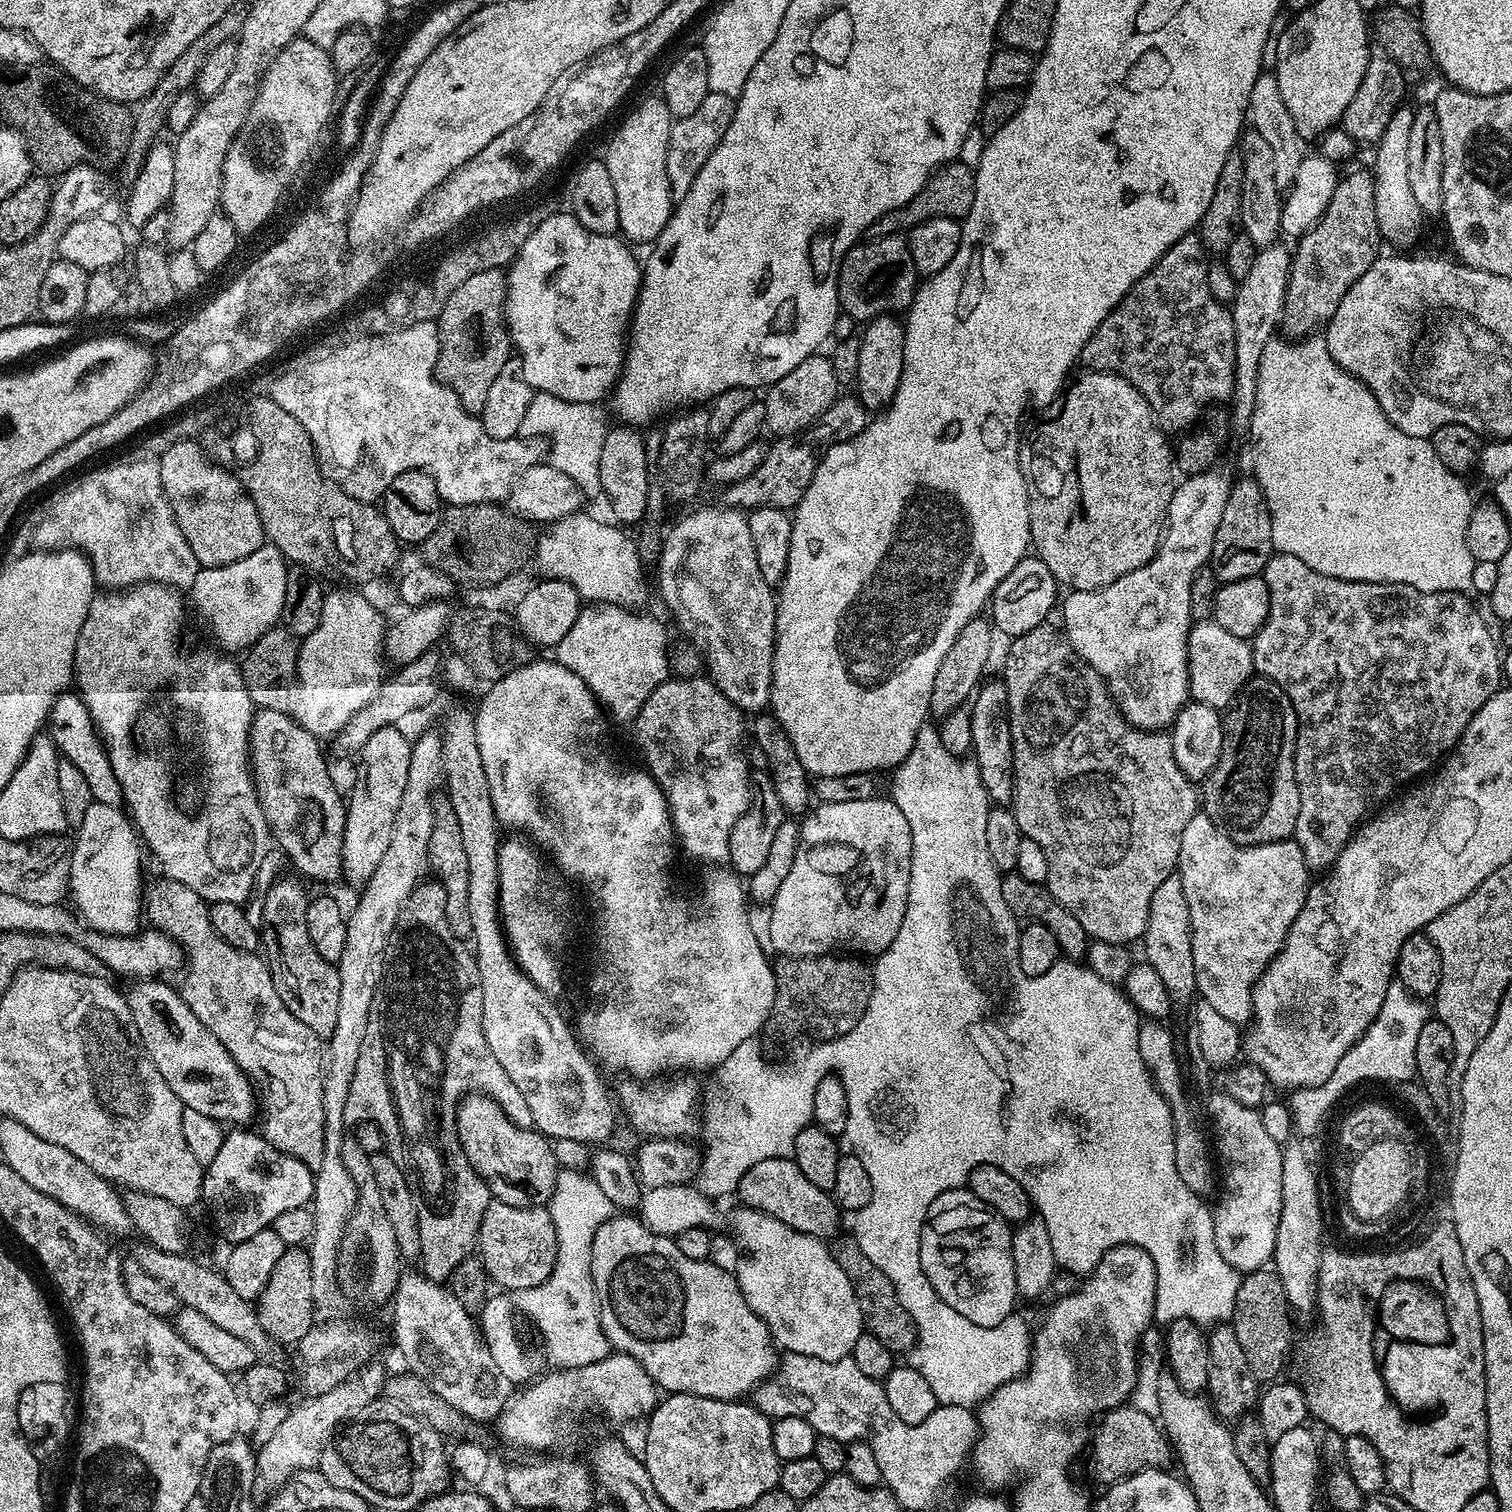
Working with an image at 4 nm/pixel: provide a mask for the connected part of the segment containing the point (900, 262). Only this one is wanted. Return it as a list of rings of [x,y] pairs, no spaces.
[[[903,235],[883,236],[877,240],[865,239],[850,249],[842,258],[838,274],[838,298],[843,315],[852,316],[857,322],[867,322],[885,314],[903,313],[912,305],[918,287],[918,273],[914,258],[910,258],[908,241]]]

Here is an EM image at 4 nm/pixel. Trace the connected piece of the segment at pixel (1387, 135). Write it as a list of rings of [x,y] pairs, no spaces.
[[[1401,106],[1392,113],[1382,138],[1376,141],[1374,145],[1376,157],[1373,158],[1372,165],[1370,165],[1376,181],[1374,200],[1381,237],[1398,244],[1402,247],[1399,249],[1402,250],[1411,249],[1408,247],[1415,242],[1416,237],[1420,234],[1420,227],[1426,223],[1426,217],[1421,212],[1417,200],[1414,199],[1414,193],[1410,187],[1410,178],[1406,174],[1406,142],[1410,142],[1410,126],[1415,117],[1415,111],[1411,107],[1408,109],[1407,106]]]

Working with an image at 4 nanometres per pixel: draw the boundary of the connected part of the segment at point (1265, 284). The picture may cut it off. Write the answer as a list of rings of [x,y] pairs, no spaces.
[[[1283,243],[1271,244],[1268,248],[1261,248],[1254,258],[1254,266],[1250,266],[1250,274],[1239,281],[1236,290],[1236,299],[1230,305],[1232,321],[1234,322],[1234,378],[1236,379],[1236,391],[1230,401],[1231,423],[1240,430],[1247,429],[1254,414],[1254,402],[1256,401],[1256,379],[1262,362],[1262,350],[1274,338],[1272,332],[1282,320],[1284,310],[1284,295],[1288,285],[1288,273],[1290,271],[1290,252],[1283,248]]]

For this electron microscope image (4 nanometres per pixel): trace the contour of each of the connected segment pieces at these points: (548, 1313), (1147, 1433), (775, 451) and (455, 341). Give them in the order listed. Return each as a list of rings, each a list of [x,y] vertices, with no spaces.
[[[560,1168],[556,1173],[554,1194],[547,1210],[558,1238],[558,1254],[550,1278],[533,1288],[515,1293],[516,1308],[532,1319],[544,1339],[544,1352],[553,1365],[563,1368],[590,1366],[609,1356],[610,1345],[600,1325],[596,1291],[592,1281],[592,1243],[598,1226],[614,1214],[610,1198],[587,1171]]]
[[[1121,1406],[1114,1408],[1110,1412],[1103,1413],[1099,1417],[1097,1426],[1090,1432],[1090,1448],[1092,1444],[1092,1468],[1096,1471],[1096,1476],[1104,1480],[1105,1485],[1115,1484],[1117,1480],[1125,1480],[1127,1476],[1138,1474],[1144,1468],[1169,1467],[1168,1463],[1174,1460],[1174,1449],[1167,1436],[1164,1435],[1163,1427],[1158,1420],[1149,1414],[1144,1414],[1141,1410],[1136,1410],[1131,1406]]]
[[[837,395],[836,401],[803,432],[773,439],[766,458],[762,458],[762,466],[758,466],[758,470],[754,470],[750,478],[742,478],[742,482],[734,482],[723,489],[723,503],[737,510],[751,510],[762,506],[795,509],[802,494],[806,494],[806,486],[810,486],[820,460],[835,444],[855,438],[868,425],[869,419],[870,413],[859,398],[855,395]]]
[[[501,269],[483,270],[473,274],[449,296],[435,321],[438,330],[438,362],[436,379],[445,384],[462,402],[467,412],[478,414],[486,406],[486,394],[498,370],[510,363],[512,338],[504,318],[504,300],[508,282]]]

